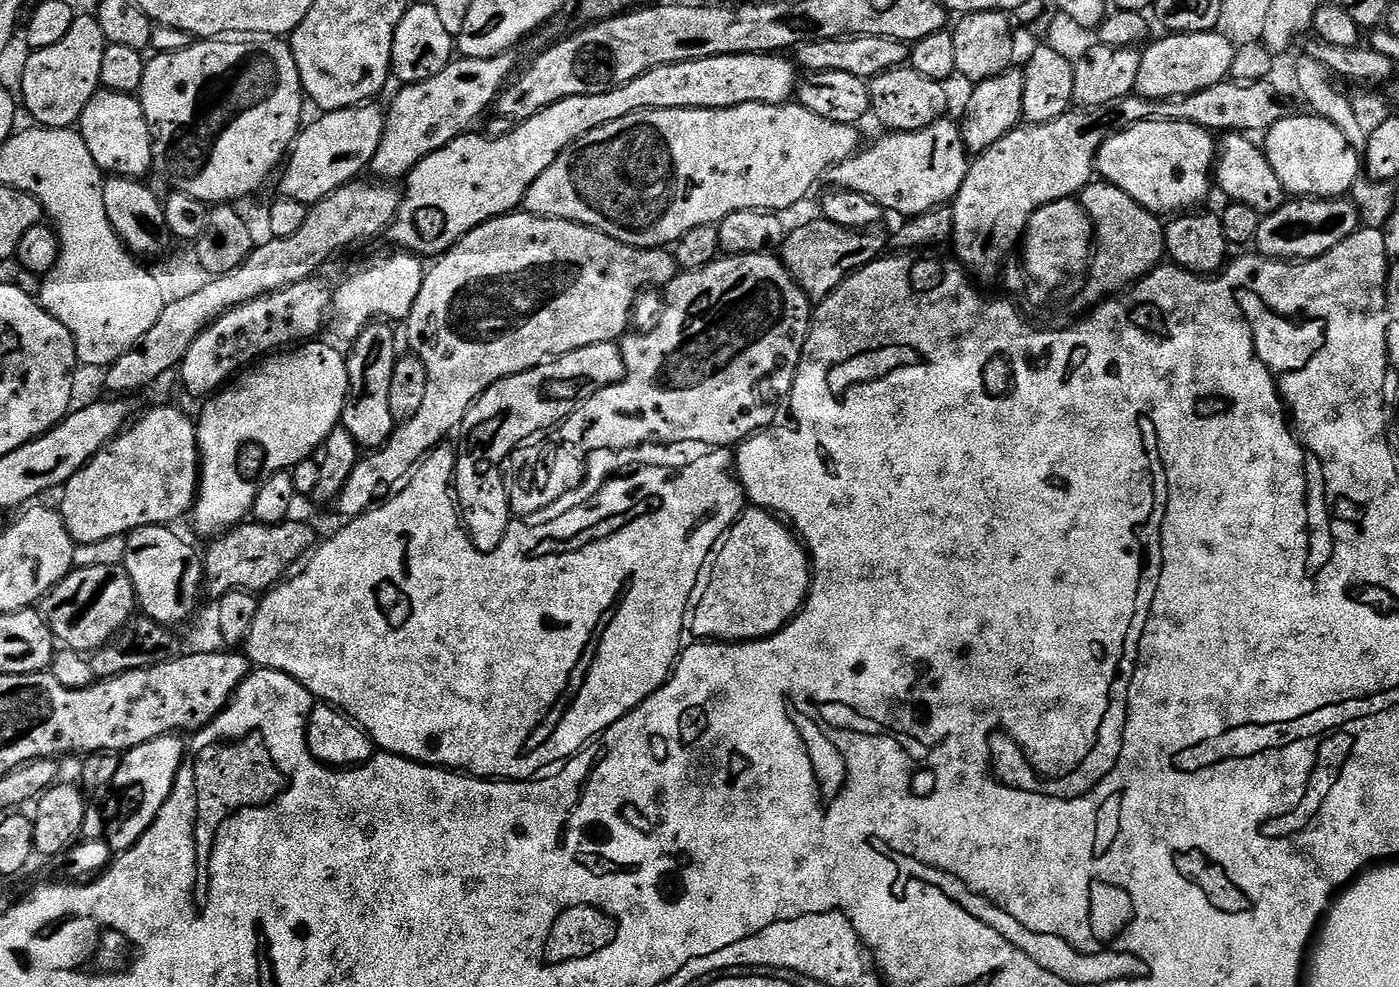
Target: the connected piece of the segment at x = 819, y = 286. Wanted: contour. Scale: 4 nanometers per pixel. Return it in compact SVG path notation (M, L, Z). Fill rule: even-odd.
M823 218L800 224L782 241L782 259L796 285L808 295L809 301L825 300L841 282L859 268L865 268L885 251L886 236L880 230L843 228Z

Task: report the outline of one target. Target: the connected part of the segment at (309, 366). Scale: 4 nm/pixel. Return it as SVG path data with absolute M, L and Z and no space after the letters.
M308 342L303 346L297 347L295 350L284 350L279 354L269 355L267 358L259 361L257 372L249 371L249 376L241 375L235 381L236 388L233 386L225 387L223 390L217 391L215 395L207 401L208 404L200 412L200 420L196 424L196 447L198 449L198 491L194 501L194 516L196 512L196 528L202 535L207 538L215 537L217 534L223 534L228 529L235 527L241 523L251 513L252 503L258 494L260 485L265 479L266 474L274 472L283 472L291 469L292 465L299 460L307 460L313 455L312 451L319 449L323 445L327 436L334 431L340 424L340 415L344 409L344 403L348 397L348 361L345 353L339 352L336 348L331 348L328 344L316 344L320 342Z

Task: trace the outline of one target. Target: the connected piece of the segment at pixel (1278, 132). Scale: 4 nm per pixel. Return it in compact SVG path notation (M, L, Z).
M1315 114L1287 116L1268 129L1262 140L1264 157L1270 162L1285 193L1296 198L1347 197L1362 176L1362 156L1356 152L1342 130Z

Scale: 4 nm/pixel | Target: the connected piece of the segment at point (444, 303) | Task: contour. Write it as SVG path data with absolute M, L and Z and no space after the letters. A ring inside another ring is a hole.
M517 210L509 216L498 216L495 220L488 220L485 224L479 224L473 232L467 232L449 252L444 253L433 264L436 265L433 268L431 265L427 269L422 282L422 290L418 290L418 298L414 302L406 321L408 344L412 347L409 348L411 355L419 356L421 362L426 366L426 374L428 375L426 398L422 398L422 406L418 410L418 414L403 421L399 426L393 427L392 436L385 444L369 455L372 456L369 460L366 460L366 458L358 460L353 468L353 473L350 474L349 480L346 481L338 497L338 505L340 504L338 512L344 518L360 516L363 512L367 512L369 508L381 503L433 448L443 445L447 441L444 439L451 432L453 435L459 429L468 408L492 383L496 383L507 376L518 375L519 372L530 371L530 369L538 367L545 361L578 350L580 347L594 346L595 343L619 341L629 331L632 319L632 304L635 302L636 296L649 286L658 286L654 284L668 285L678 274L675 255L663 247L635 248L602 234L597 228L587 228L584 224L576 224L572 220L553 220L546 216L533 216L524 210Z

